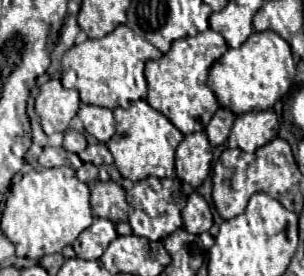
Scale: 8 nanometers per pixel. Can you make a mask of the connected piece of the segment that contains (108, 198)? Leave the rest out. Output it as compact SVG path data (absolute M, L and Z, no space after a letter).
M96 182L90 198L92 216L94 218L108 218L112 222L128 220L128 202L126 192L116 182Z

